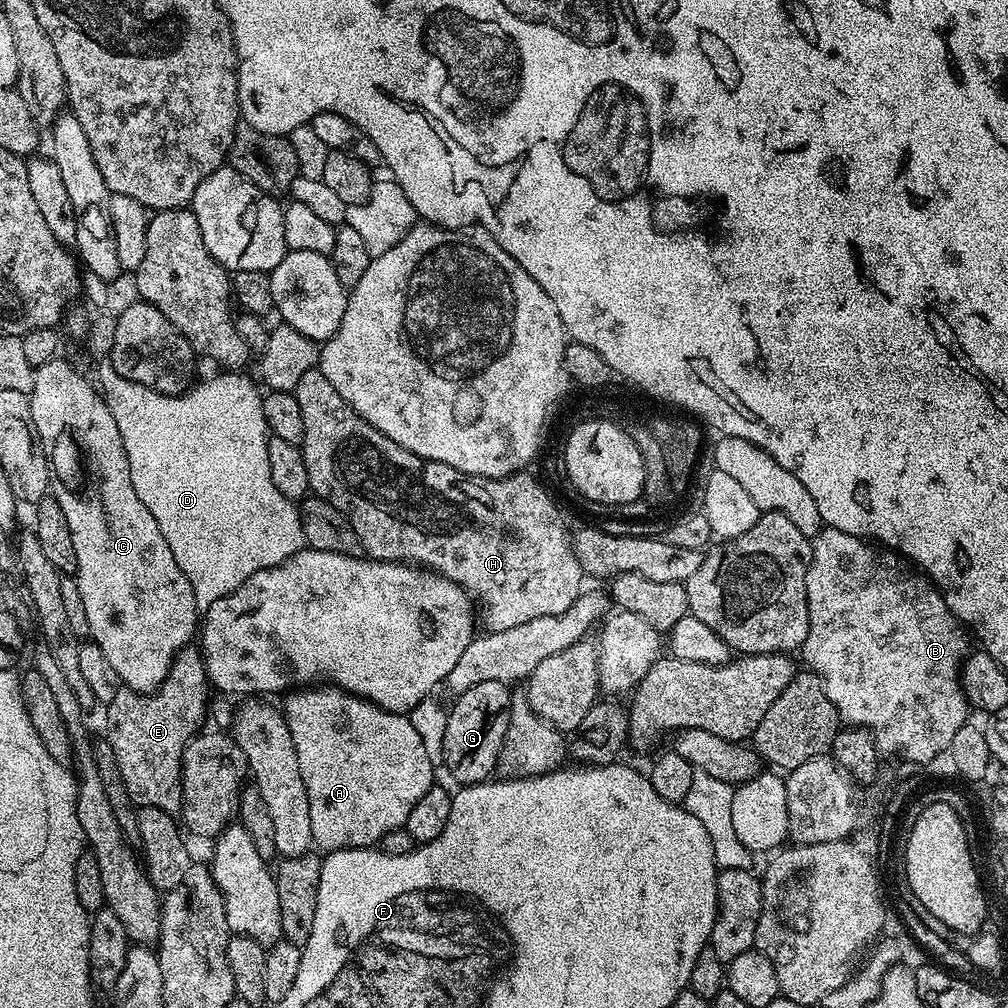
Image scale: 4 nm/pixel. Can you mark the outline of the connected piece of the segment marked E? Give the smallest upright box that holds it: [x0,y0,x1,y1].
[106,647,208,814]

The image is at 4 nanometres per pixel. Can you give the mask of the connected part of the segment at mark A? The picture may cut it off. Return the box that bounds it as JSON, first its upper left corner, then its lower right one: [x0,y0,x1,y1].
[282,686,434,853]

